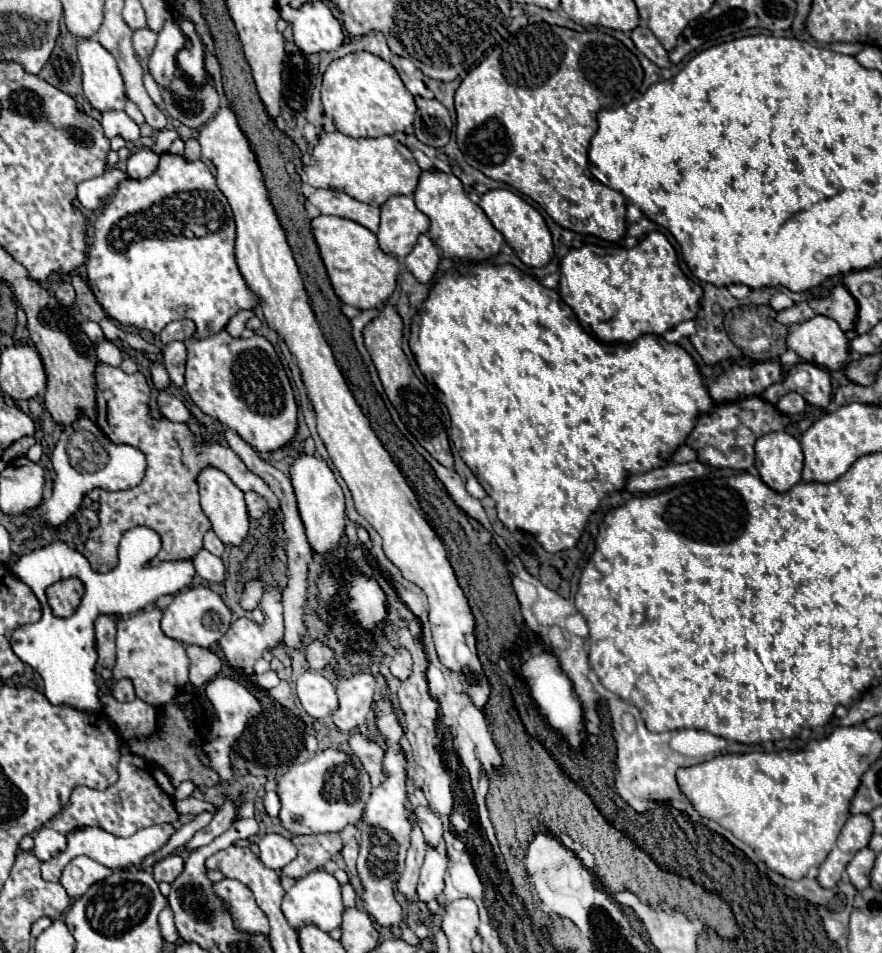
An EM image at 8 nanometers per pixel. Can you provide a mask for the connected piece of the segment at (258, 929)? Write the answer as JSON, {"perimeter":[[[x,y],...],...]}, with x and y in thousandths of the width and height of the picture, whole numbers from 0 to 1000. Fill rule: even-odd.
{"perimeter":[[[253,921],[251,925],[241,925],[241,934],[253,942],[253,946],[257,946],[257,955],[262,955],[269,976],[276,976],[278,980],[305,980],[303,961],[296,957],[280,930],[269,923]]]}

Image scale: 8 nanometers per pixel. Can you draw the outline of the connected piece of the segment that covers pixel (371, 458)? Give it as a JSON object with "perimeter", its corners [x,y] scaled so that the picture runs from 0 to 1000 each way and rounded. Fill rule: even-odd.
{"perimeter":[[[260,113],[248,115],[244,124],[239,124],[239,128],[235,128],[226,136],[223,149],[228,151],[228,164],[239,168],[246,176],[246,195],[260,210],[260,216],[266,227],[266,269],[271,283],[280,300],[298,317],[296,323],[305,344],[314,348],[314,353],[325,361],[325,365],[337,378],[344,403],[348,407],[348,416],[357,428],[359,453],[380,491],[398,514],[405,537],[434,565],[434,579],[455,598],[457,607],[475,615],[484,625],[486,655],[498,695],[523,711],[527,728],[548,747],[554,737],[557,720],[541,688],[539,648],[534,644],[529,627],[523,615],[518,613],[502,569],[475,537],[471,516],[464,512],[457,497],[443,483],[441,474],[425,458],[418,441],[409,432],[407,424],[402,422],[398,409],[391,403],[391,397],[387,395],[380,382],[378,369],[371,363],[364,344],[357,336],[357,329],[350,321],[350,313],[344,302],[344,294],[339,290],[323,243],[305,212],[305,201],[300,197],[294,170],[282,153],[278,139],[266,126],[266,118]]]}

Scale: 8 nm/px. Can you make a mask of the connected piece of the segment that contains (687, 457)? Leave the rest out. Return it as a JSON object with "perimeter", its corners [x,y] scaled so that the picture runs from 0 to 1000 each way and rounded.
{"perimeter":[[[770,468],[770,472],[765,472],[765,478],[761,478],[761,485],[786,485],[790,481],[788,472],[783,472],[781,468]]]}

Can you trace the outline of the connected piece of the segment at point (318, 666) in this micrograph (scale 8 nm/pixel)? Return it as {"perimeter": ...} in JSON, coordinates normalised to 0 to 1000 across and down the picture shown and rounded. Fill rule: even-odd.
{"perimeter":[[[359,669],[346,676],[346,690],[355,703],[378,703],[380,699],[380,684]]]}

